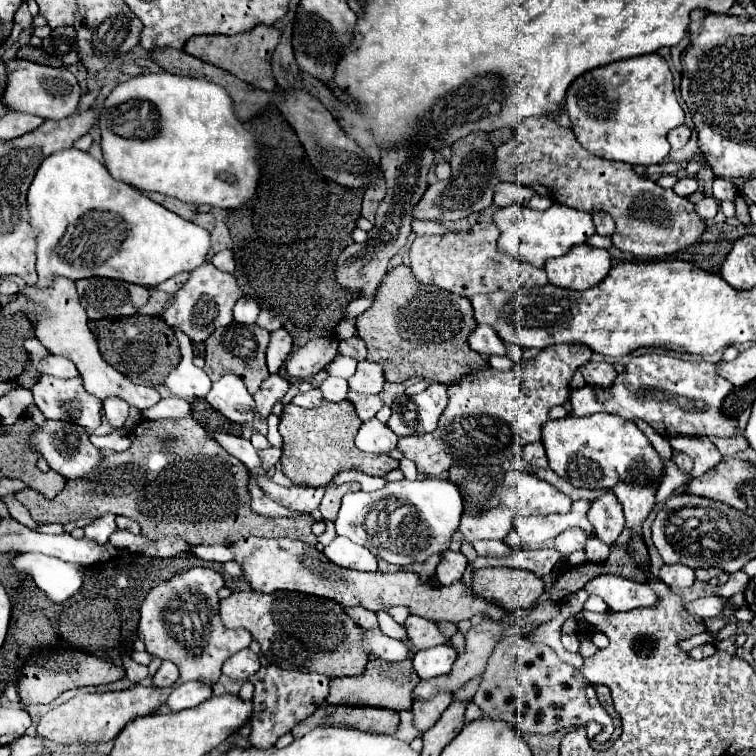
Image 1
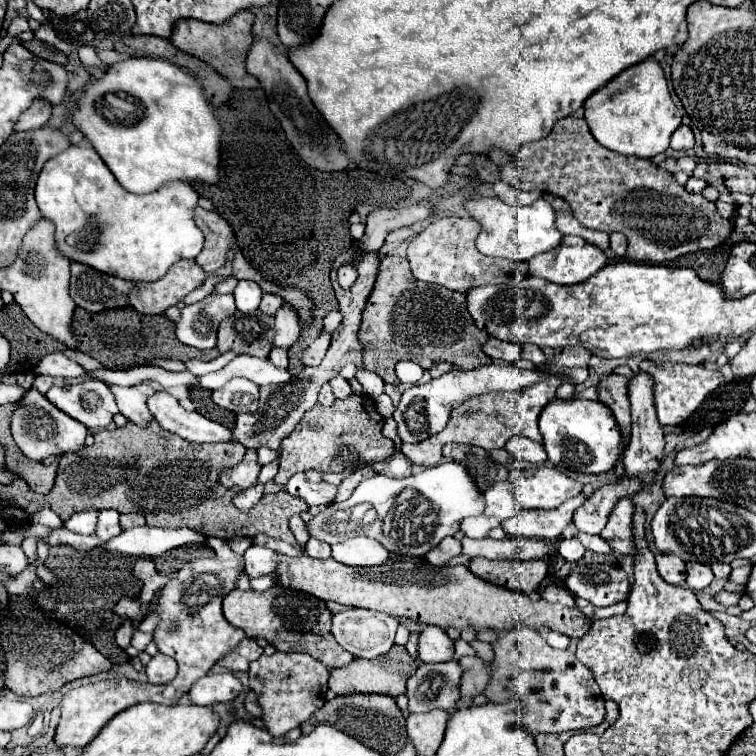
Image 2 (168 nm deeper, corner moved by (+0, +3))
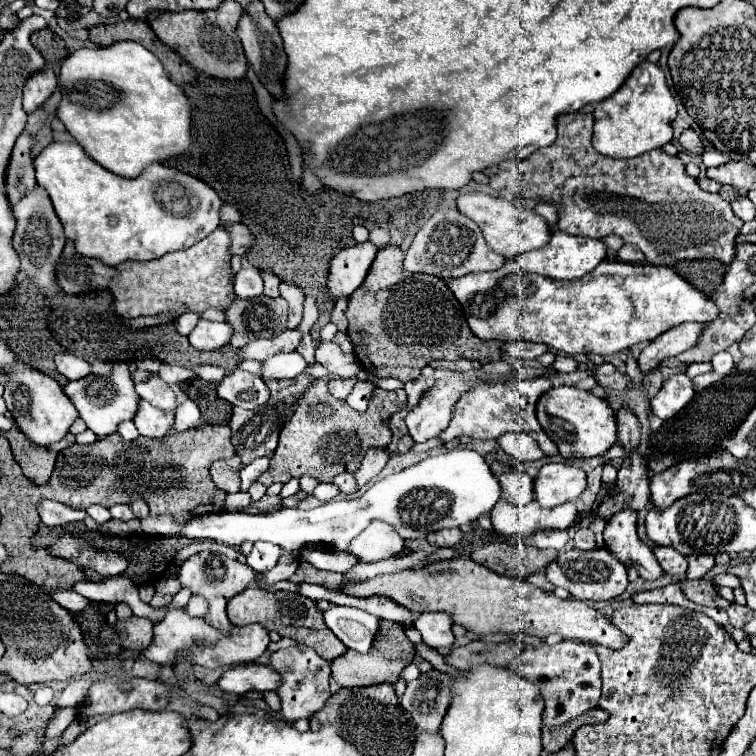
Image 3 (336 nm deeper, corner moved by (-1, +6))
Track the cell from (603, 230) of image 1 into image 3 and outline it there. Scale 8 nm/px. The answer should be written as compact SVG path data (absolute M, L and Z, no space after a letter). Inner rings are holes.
M624 244L622 246L622 250L618 252L618 258L622 258L624 262L632 262L632 264L646 264L644 254L638 248L630 246L630 244Z

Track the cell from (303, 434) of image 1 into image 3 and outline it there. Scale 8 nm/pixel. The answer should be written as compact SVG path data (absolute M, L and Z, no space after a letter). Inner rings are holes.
M316 378L308 390L298 398L292 418L280 430L280 440L274 456L270 458L270 468L260 474L256 482L264 486L272 486L276 482L288 482L290 478L300 478L304 474L314 476L318 482L332 482L340 472L356 472L364 454L374 448L386 448L392 440L392 432L386 426L386 420L392 414L406 408L406 392L396 390L376 390L368 410L356 412L344 400L336 400L328 392L328 382L332 378ZM322 444L322 446L320 446Z

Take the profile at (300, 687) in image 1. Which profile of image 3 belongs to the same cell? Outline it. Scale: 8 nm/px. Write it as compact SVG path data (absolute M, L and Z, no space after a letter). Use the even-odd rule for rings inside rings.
M298 644L292 648L284 648L272 654L272 660L268 662L274 670L278 670L284 678L282 686L278 688L278 696L282 700L282 716L286 722L296 722L300 718L310 718L314 712L324 708L326 700L332 696L328 678L330 678L330 662L320 658L316 650Z

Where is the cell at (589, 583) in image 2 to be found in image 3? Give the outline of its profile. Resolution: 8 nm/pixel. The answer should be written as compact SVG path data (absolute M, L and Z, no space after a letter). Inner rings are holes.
M576 548L564 550L564 552L560 552L560 556L554 562L550 562L544 568L544 574L554 586L566 588L572 598L584 600L584 602L614 600L628 586L626 566L622 562L618 562L608 550L602 550L602 548L596 548L596 550L590 550L590 552L582 552L582 550L576 550Z

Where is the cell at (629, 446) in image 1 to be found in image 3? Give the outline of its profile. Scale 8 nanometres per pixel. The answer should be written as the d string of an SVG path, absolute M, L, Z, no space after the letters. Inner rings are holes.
M558 386L546 390L536 404L538 422L548 438L558 446L566 458L588 458L604 454L616 442L616 420L608 402L590 390L572 386Z

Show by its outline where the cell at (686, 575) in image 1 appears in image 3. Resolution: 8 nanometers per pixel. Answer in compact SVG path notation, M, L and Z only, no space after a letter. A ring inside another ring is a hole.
M656 546L654 554L656 554L656 558L666 574L678 576L678 578L686 574L686 568L688 568L686 558L678 550L674 550L672 546Z

